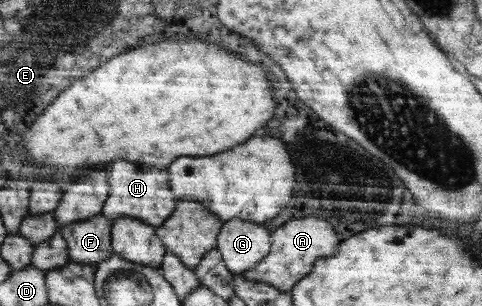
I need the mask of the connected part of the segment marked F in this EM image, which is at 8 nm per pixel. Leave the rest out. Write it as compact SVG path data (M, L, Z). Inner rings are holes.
M99 214L90 217L90 220L62 225L58 231L68 243L71 261L82 265L97 265L112 257L112 222L112 219Z

